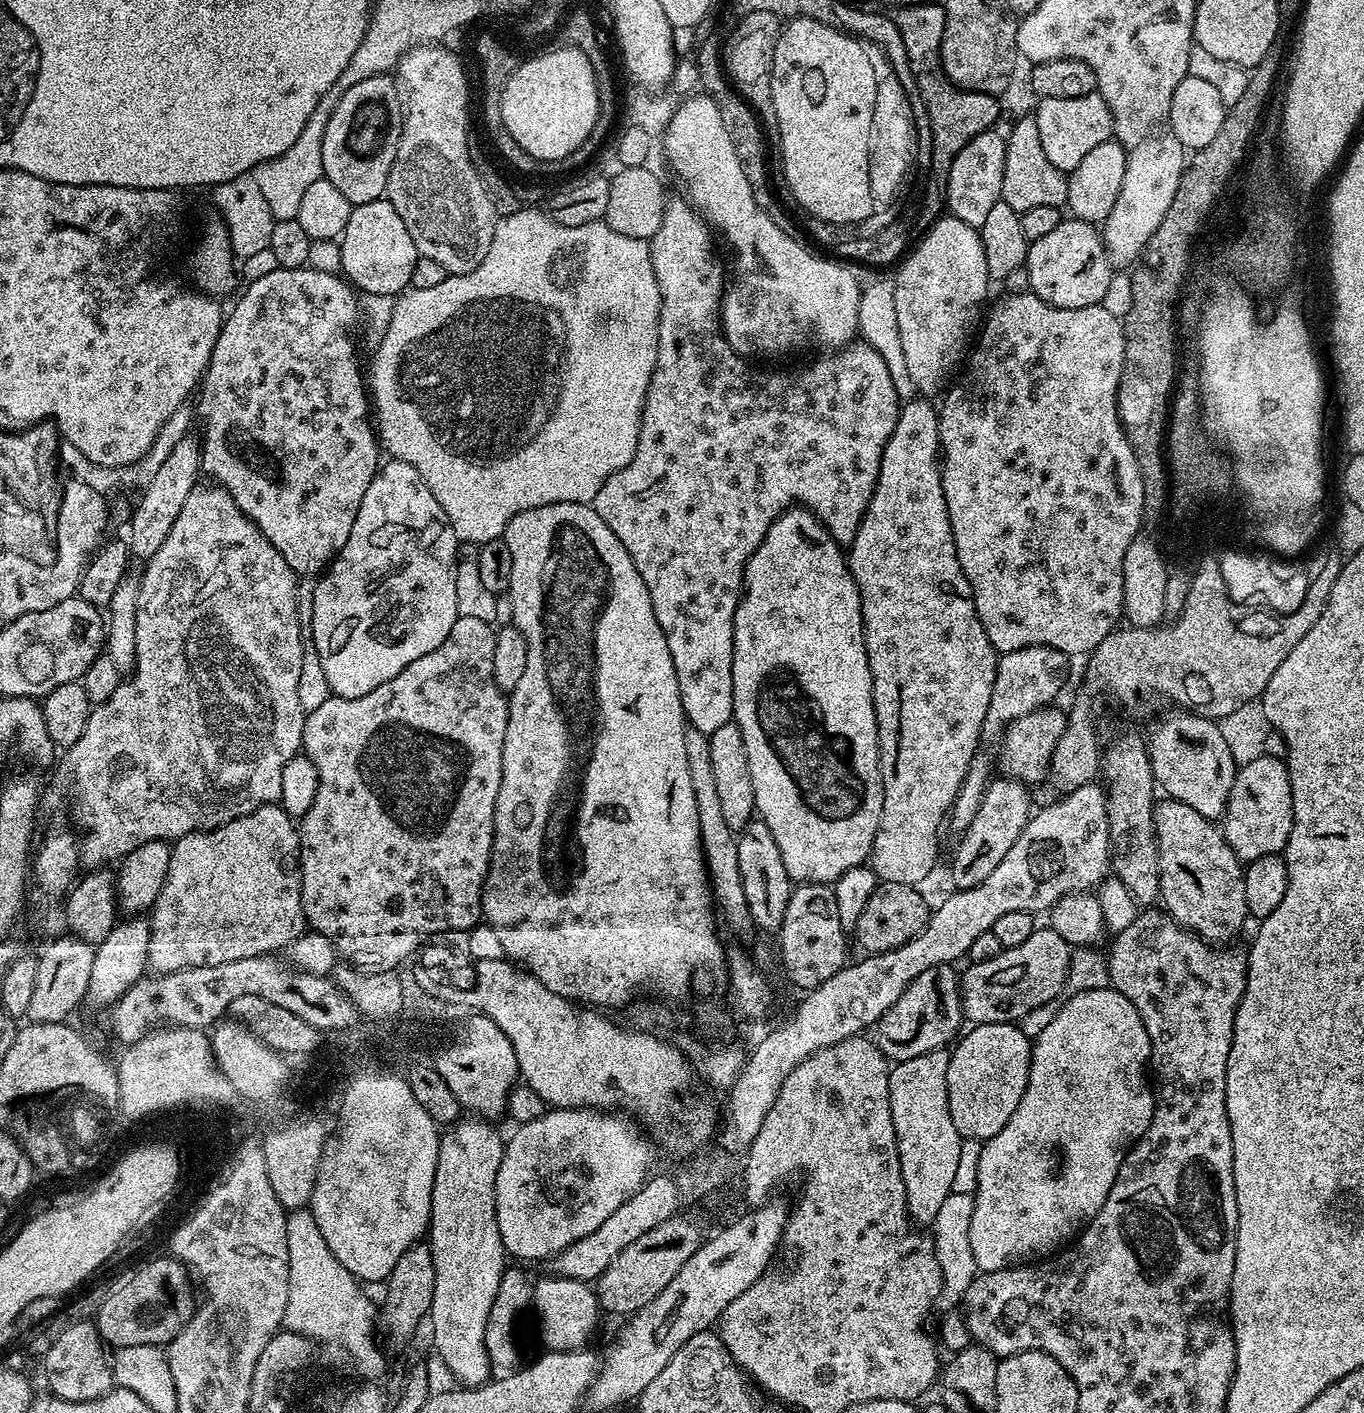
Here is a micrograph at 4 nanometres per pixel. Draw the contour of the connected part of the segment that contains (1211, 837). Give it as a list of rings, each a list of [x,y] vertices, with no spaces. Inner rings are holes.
[[[1162,798],[1155,803],[1153,822],[1157,839],[1158,895],[1163,909],[1181,928],[1195,932],[1200,939],[1216,946],[1231,943],[1248,920],[1248,907],[1244,866],[1226,842],[1223,831],[1190,806],[1171,798]]]

